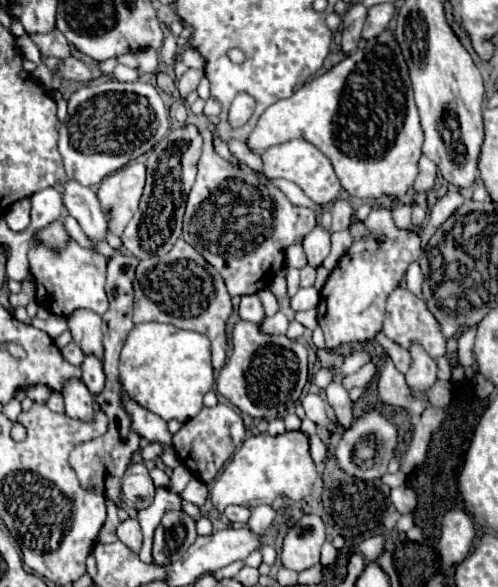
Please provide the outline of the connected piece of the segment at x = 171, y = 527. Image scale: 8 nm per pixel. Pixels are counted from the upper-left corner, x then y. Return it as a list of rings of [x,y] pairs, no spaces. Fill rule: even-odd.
[[[167,512],[153,538],[153,562],[165,566],[175,562],[193,544],[195,520],[185,512]]]

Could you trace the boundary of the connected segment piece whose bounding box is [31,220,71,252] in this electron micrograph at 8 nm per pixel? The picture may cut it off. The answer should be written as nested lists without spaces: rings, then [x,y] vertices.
[[[55,220],[55,222],[51,222],[49,226],[37,230],[31,240],[37,242],[37,244],[43,244],[43,246],[55,250],[55,252],[59,252],[59,250],[65,248],[65,244],[69,242],[69,238],[71,238],[71,236],[67,234],[63,222],[61,222],[61,220]]]

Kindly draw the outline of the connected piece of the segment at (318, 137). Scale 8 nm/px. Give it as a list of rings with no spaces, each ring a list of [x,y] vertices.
[[[389,30],[343,58],[323,76],[303,84],[289,98],[269,106],[245,144],[261,156],[271,146],[295,138],[305,138],[331,160],[341,186],[353,198],[401,198],[413,188],[423,130],[407,64]]]

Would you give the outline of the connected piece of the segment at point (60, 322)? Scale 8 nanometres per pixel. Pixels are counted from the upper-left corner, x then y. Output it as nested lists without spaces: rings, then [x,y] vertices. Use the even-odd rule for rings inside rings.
[[[51,316],[49,320],[33,318],[33,326],[39,328],[39,330],[45,330],[55,340],[59,334],[63,334],[67,330],[67,320],[65,318],[59,318],[59,316]]]

